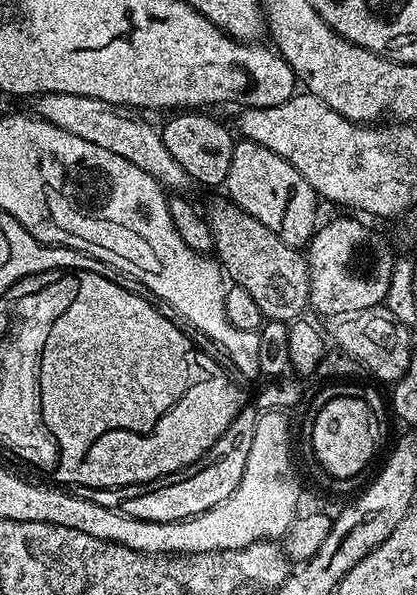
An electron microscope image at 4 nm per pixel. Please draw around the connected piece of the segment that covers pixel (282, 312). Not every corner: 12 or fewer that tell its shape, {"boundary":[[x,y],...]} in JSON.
{"boundary":[[234,201],[205,216],[224,274],[266,320],[311,299],[306,256]]}

